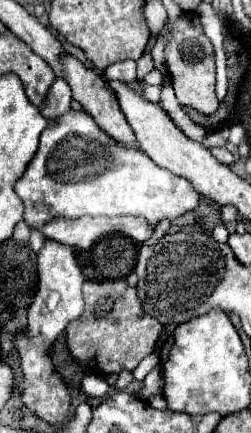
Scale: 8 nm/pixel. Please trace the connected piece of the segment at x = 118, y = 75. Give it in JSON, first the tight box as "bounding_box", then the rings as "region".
{"bounding_box":[103,59,135,83],"region":[[[127,59],[121,63],[113,63],[103,71],[107,81],[125,81],[125,83],[133,83],[135,81],[135,61]]]}

